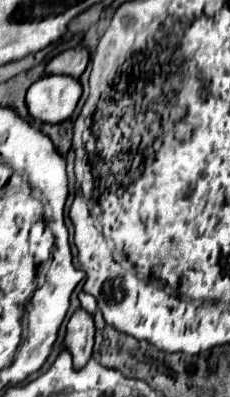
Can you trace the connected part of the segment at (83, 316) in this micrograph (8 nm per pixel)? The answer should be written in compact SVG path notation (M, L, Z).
M79 308L69 324L67 324L67 334L65 334L65 346L73 356L73 366L75 370L81 370L93 354L93 316L87 314L83 308Z

